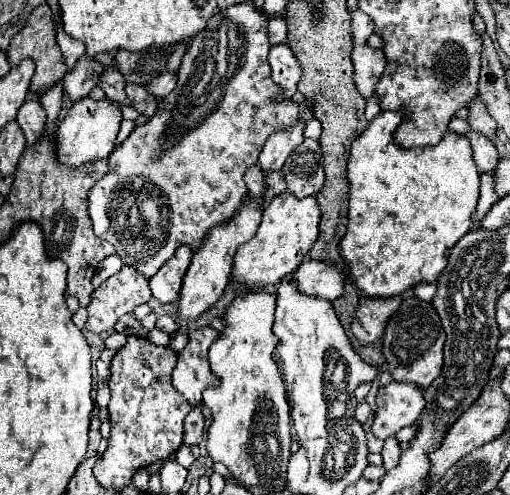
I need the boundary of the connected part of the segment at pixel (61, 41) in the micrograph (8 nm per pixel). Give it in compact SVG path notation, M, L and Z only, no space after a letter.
M59 25L56 32L56 41L63 55L63 61L68 69L72 69L76 61L84 55L85 44L82 41L69 37L63 30L63 26Z

